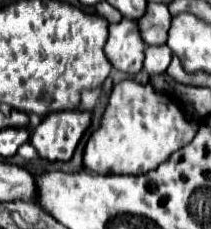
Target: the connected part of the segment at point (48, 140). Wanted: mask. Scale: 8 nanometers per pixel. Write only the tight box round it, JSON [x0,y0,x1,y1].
[30,112,92,162]

